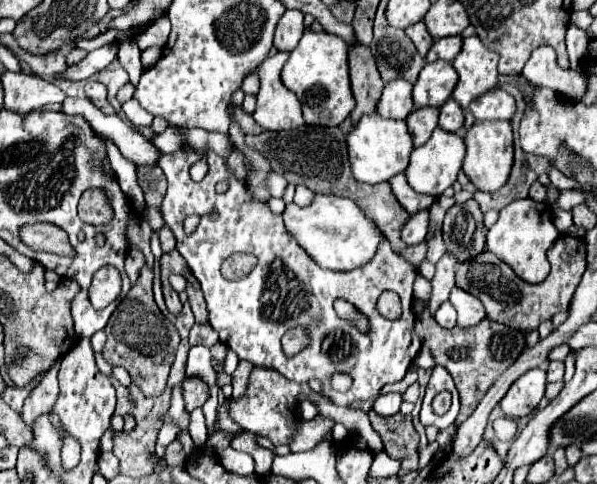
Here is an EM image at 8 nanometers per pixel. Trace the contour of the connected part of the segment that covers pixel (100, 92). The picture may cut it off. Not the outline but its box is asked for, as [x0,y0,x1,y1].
[85,82,115,115]

